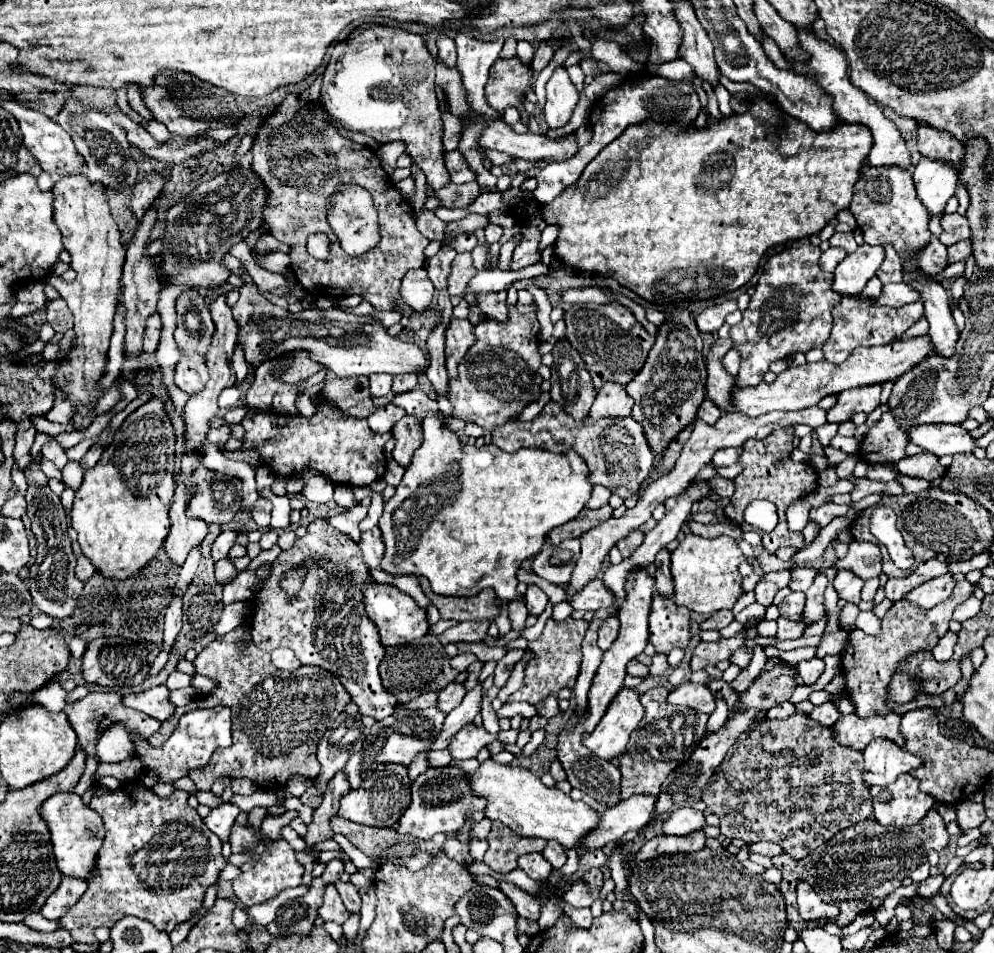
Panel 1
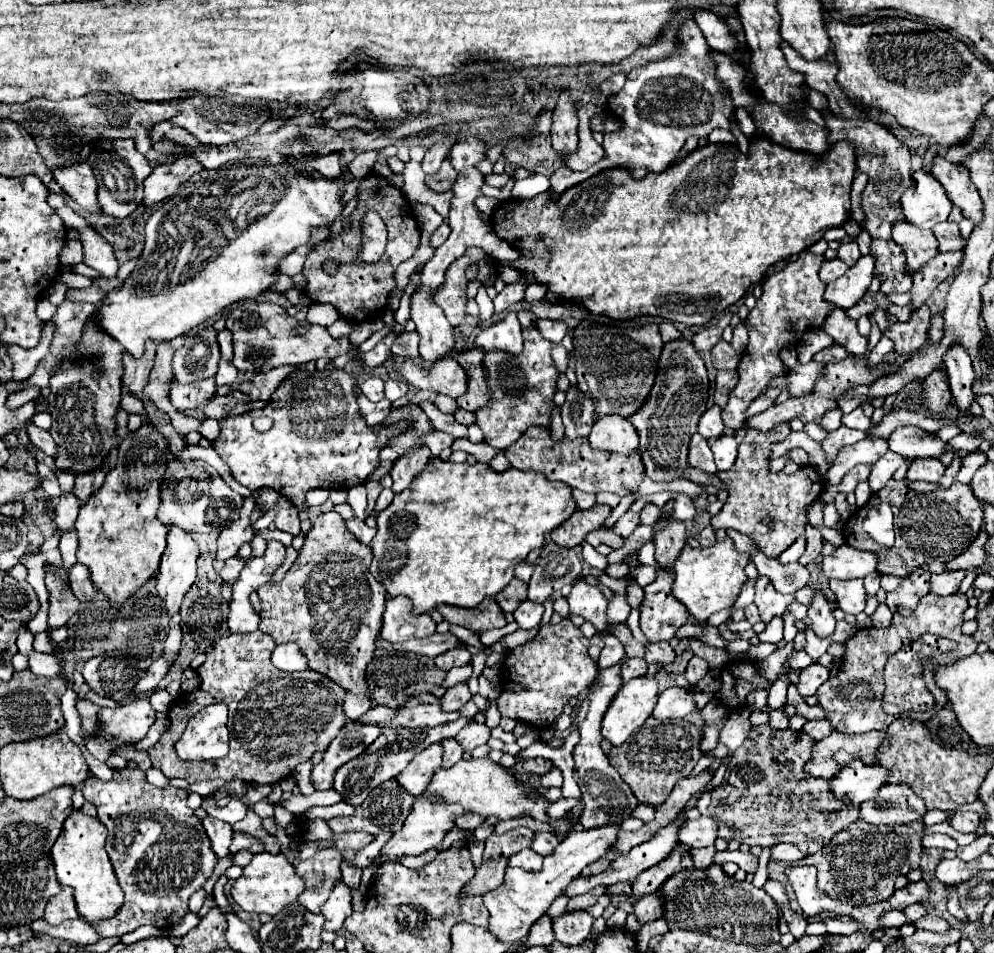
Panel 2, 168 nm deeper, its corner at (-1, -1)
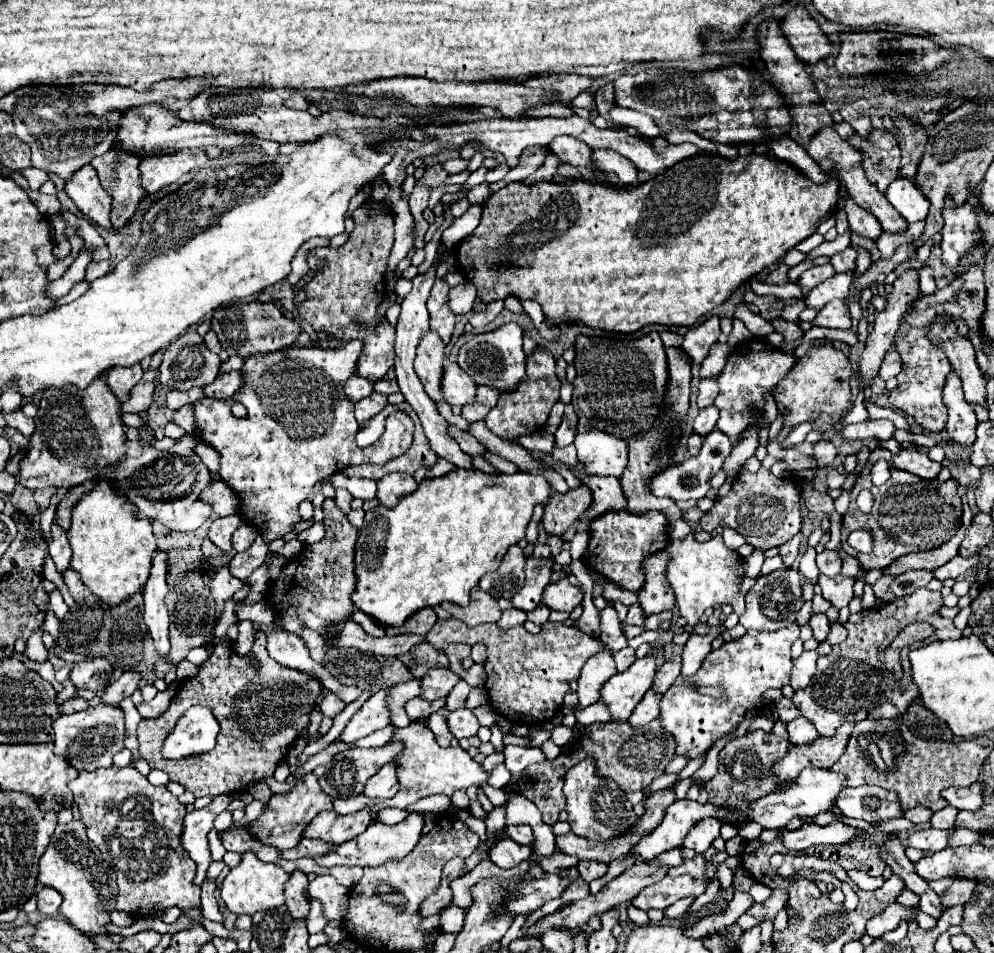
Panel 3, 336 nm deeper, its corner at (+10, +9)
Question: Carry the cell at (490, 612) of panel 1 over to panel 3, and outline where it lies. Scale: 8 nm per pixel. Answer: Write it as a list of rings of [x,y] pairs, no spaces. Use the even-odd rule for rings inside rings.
[[[474,588],[470,592],[470,604],[466,608],[460,608],[460,606],[454,606],[454,608],[446,606],[446,608],[468,626],[476,626],[482,622],[496,622],[500,620],[500,614],[502,614],[496,600],[488,592],[482,592],[480,588]]]

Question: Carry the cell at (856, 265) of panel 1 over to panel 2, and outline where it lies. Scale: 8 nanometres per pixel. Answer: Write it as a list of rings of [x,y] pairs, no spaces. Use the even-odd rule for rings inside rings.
[[[861,256],[853,268],[849,268],[841,278],[837,278],[827,286],[825,300],[843,310],[855,306],[871,284],[873,268],[875,268],[875,258]]]

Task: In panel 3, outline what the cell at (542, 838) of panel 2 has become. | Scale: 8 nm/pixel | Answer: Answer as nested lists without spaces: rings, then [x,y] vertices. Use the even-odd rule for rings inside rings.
[[[518,824],[518,826],[508,826],[508,836],[512,840],[516,840],[518,844],[526,844],[526,846],[532,846],[534,844],[534,832],[528,824]]]

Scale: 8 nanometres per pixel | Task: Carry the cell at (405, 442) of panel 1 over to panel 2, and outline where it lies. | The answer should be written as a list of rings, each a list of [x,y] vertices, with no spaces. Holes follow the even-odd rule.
[[[423,446],[419,450],[413,450],[407,458],[401,458],[399,462],[395,462],[395,466],[391,470],[391,478],[393,478],[391,490],[395,494],[407,490],[411,486],[411,482],[421,474],[423,466],[427,464],[427,458],[429,458],[429,448]]]

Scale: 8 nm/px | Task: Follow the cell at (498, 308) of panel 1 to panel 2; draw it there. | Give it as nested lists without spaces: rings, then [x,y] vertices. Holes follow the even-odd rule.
[[[513,312],[507,314],[505,320],[485,328],[475,338],[475,346],[481,350],[505,350],[509,354],[521,354],[523,350],[523,336],[521,336],[521,324]]]

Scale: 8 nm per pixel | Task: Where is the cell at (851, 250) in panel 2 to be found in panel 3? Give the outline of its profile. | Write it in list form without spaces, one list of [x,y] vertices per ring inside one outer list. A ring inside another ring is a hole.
[[[848,246],[846,250],[830,256],[830,264],[834,266],[836,272],[852,272],[854,270],[854,260],[856,260],[856,250],[852,246]]]

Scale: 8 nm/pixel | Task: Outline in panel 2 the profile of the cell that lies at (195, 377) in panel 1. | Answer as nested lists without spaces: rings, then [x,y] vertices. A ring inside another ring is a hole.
[[[207,378],[203,382],[195,382],[195,386],[171,386],[171,402],[179,412],[193,412],[201,408],[207,400],[211,400],[217,392],[215,380]]]

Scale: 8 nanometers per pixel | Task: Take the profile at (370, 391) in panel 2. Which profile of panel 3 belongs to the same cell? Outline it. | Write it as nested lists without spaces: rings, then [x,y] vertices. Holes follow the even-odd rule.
[[[350,376],[348,382],[344,384],[344,392],[352,402],[358,402],[360,398],[368,396],[374,392],[374,386],[370,380],[364,380],[362,376]]]

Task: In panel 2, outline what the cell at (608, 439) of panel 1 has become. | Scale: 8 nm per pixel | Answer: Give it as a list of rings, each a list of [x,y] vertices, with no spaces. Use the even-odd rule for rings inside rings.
[[[527,430],[515,446],[505,450],[505,456],[509,462],[519,470],[537,470],[543,472],[547,480],[559,480],[565,482],[571,488],[583,490],[583,492],[613,492],[617,496],[635,494],[639,482],[645,478],[645,466],[641,462],[639,454],[603,454],[601,450],[591,450],[589,442],[585,438],[569,440],[563,438],[561,442],[553,442],[549,430]]]

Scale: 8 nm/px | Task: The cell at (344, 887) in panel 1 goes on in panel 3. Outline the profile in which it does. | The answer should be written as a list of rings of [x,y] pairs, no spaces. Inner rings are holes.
[[[420,812],[408,814],[408,818],[404,818],[402,822],[394,824],[394,826],[384,826],[384,824],[372,822],[366,828],[366,832],[356,836],[356,840],[348,840],[344,844],[336,846],[332,852],[316,858],[316,862],[320,866],[332,868],[332,866],[378,866],[388,860],[402,860],[418,844],[420,836],[422,836],[422,828],[424,828],[424,816]]]

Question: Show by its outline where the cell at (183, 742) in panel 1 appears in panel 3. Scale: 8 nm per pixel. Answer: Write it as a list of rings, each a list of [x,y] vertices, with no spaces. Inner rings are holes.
[[[192,706],[184,712],[172,734],[164,740],[162,754],[166,758],[186,758],[208,752],[214,748],[218,734],[220,726],[212,708]]]

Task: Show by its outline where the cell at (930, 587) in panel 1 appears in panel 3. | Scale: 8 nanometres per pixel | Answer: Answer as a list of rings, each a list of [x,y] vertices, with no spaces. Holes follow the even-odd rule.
[[[954,556],[948,564],[940,566],[934,570],[934,576],[938,580],[948,580],[948,578],[960,578],[966,570],[970,570],[972,566],[978,564],[978,556],[970,556],[970,558],[962,558],[962,556]]]

